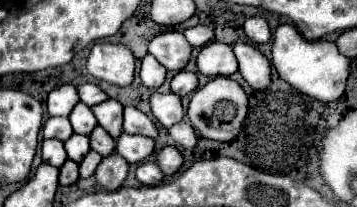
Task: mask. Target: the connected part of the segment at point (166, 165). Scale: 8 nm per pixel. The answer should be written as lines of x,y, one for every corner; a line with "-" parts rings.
165,146
157,152
157,164
165,176
173,176
181,168
183,156
175,146

